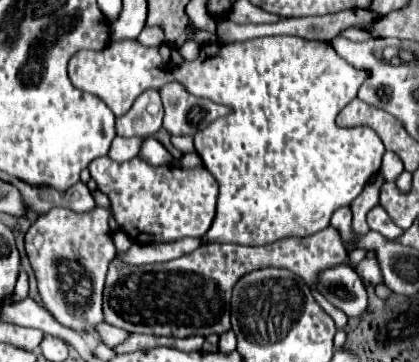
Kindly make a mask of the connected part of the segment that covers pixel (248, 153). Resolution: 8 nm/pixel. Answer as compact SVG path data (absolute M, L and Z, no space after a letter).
M264 36L232 44L206 44L202 48L196 60L184 60L180 50L168 44L152 48L138 40L118 40L110 42L104 50L76 52L70 60L68 74L76 88L104 100L116 116L126 114L142 92L160 92L164 84L170 82L180 82L194 96L234 108L230 116L218 118L218 122L212 122L210 128L198 132L194 138L196 152L204 166L208 164L208 172L220 186L216 216L208 234L202 238L204 242L260 246L284 236L310 236L328 228L332 214L340 206L348 206L380 170L386 152L380 136L370 126L336 126L336 116L358 96L368 72L358 70L340 58L332 44L298 36Z

